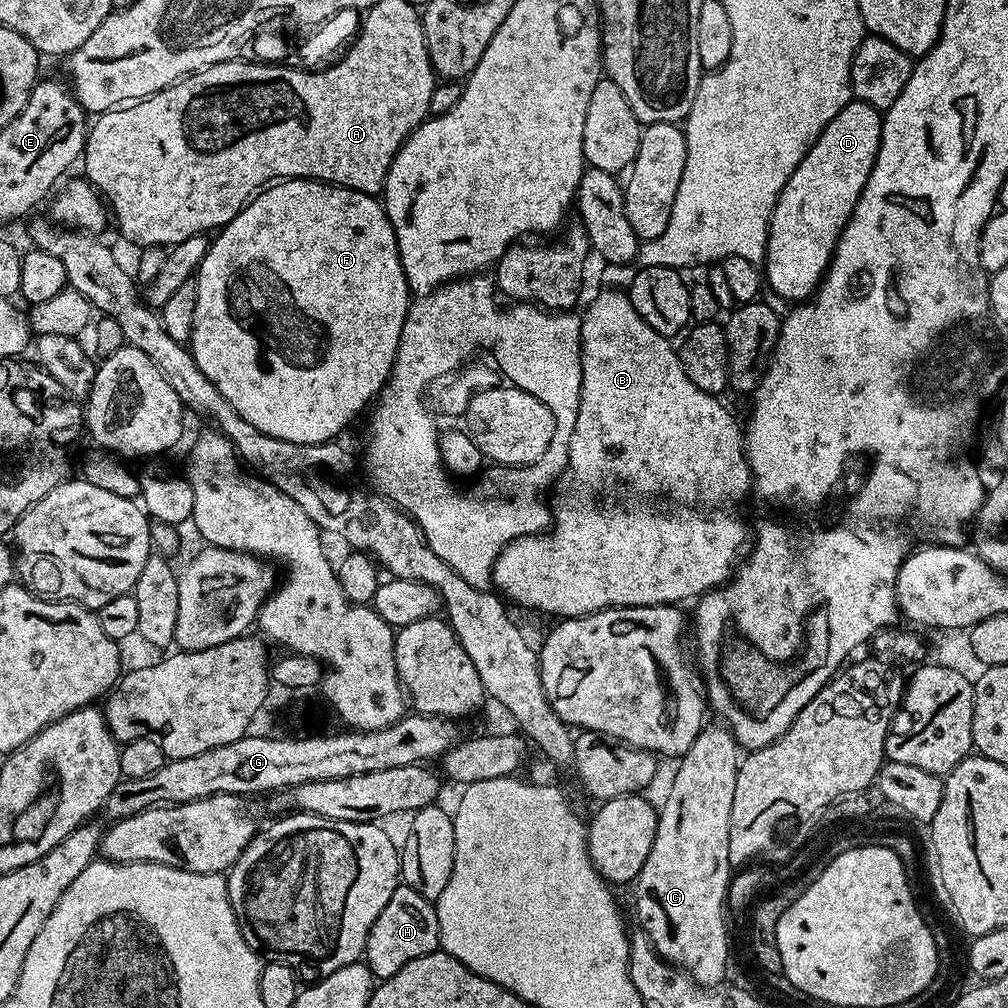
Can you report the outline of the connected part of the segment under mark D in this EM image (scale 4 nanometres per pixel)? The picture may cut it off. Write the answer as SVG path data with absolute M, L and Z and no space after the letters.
M853 98L845 108L838 110L802 162L798 162L794 174L790 174L772 211L768 254L762 265L767 287L785 302L803 302L819 288L838 238L868 184L881 138L881 109Z

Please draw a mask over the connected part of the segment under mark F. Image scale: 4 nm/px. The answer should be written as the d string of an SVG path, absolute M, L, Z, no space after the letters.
M289 178L273 183L253 196L232 221L219 229L217 236L220 237L209 243L206 258L202 258L194 277L196 306L190 351L202 374L206 374L206 378L210 378L214 386L218 386L222 398L226 398L226 402L230 402L230 406L234 406L234 410L238 410L238 414L242 414L242 418L250 422L250 426L258 426L262 434L299 444L326 444L335 441L339 437L336 435L368 403L371 405L388 383L392 367L396 364L402 326L410 307L410 293L406 274L402 270L394 226L390 226L390 218L384 212L383 203L375 196L368 196L353 188L341 188L339 184Z

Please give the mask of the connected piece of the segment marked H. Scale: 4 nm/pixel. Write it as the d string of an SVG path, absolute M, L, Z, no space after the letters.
M401 883L394 894L390 894L390 902L382 906L382 914L374 918L374 926L370 926L368 931L363 959L373 977L382 981L398 974L398 970L402 970L406 962L414 962L414 958L422 958L439 948L440 927L435 903L422 898L422 894L414 891L409 884Z

